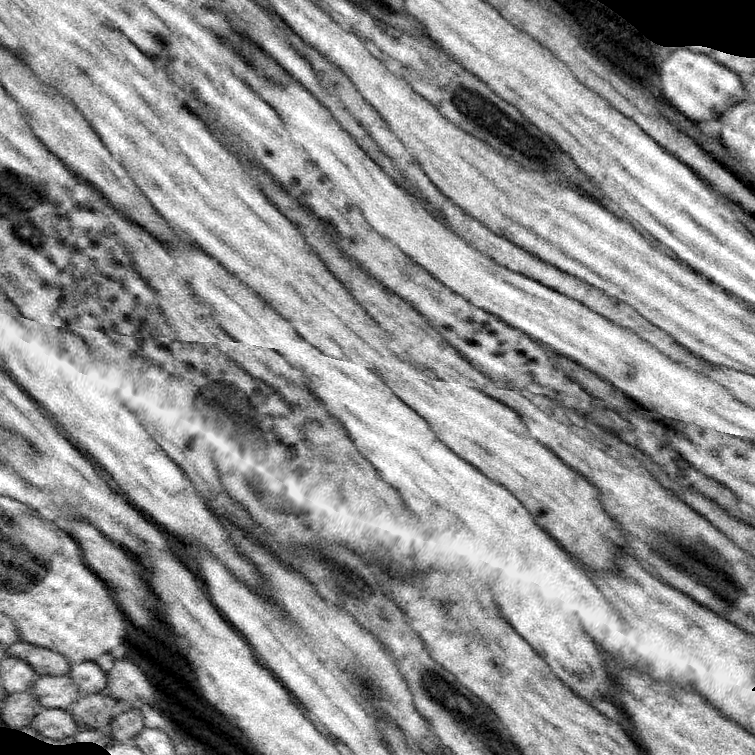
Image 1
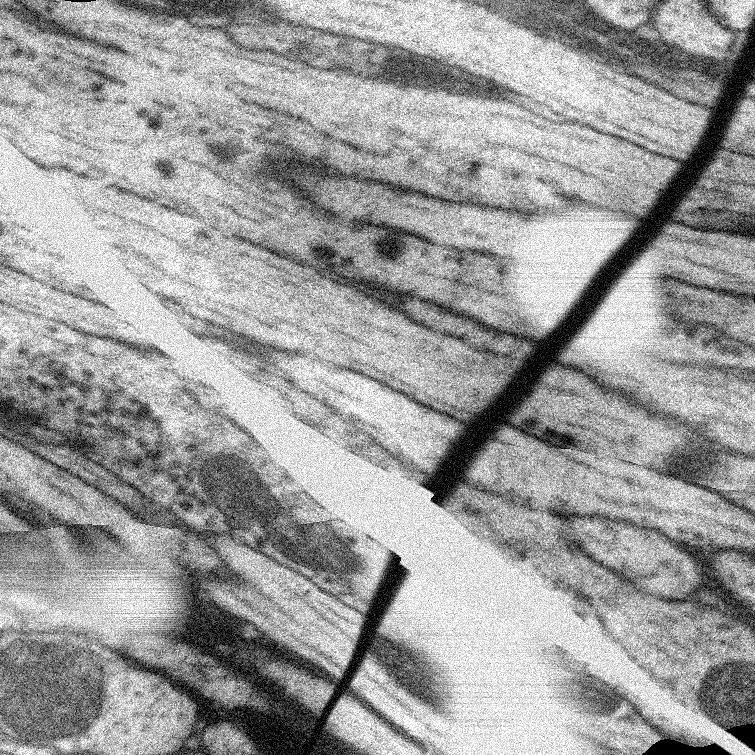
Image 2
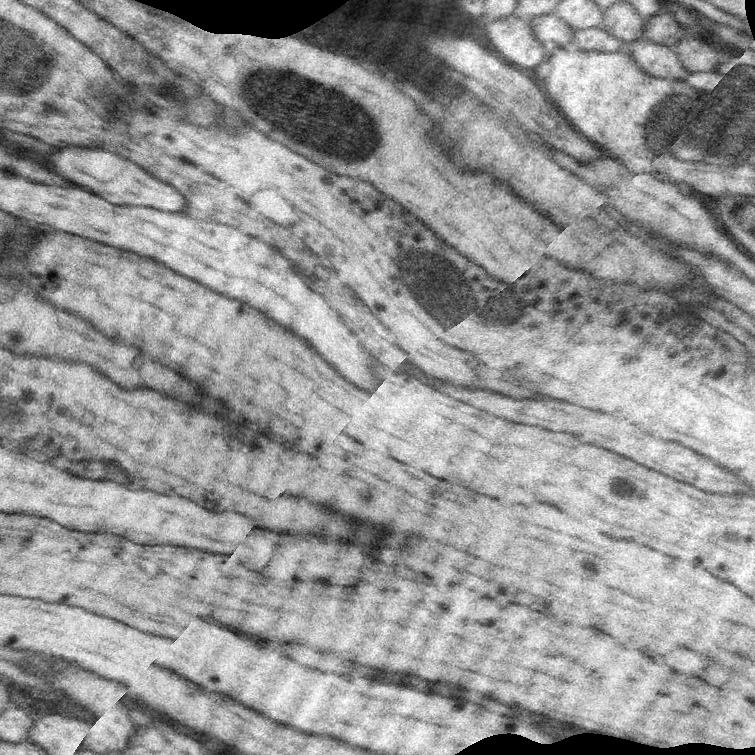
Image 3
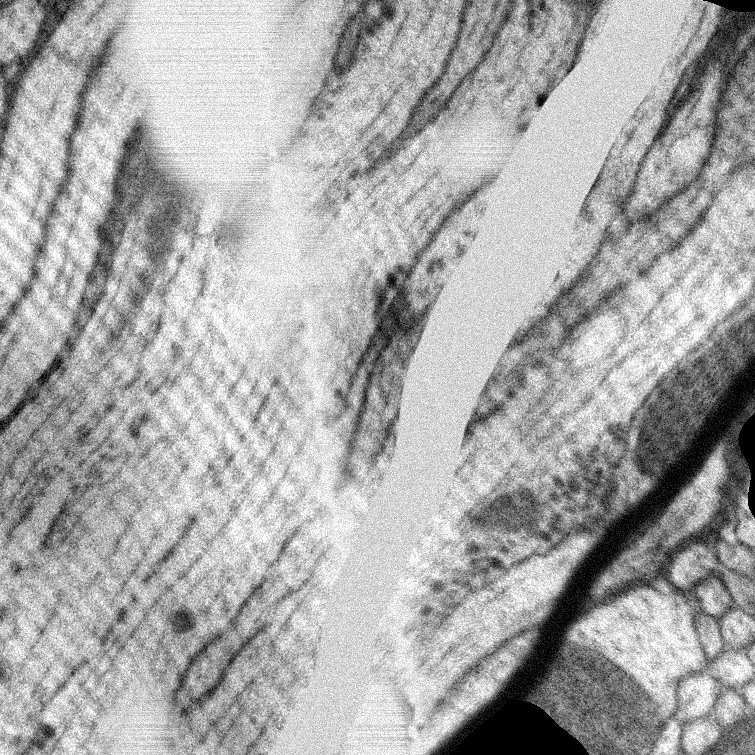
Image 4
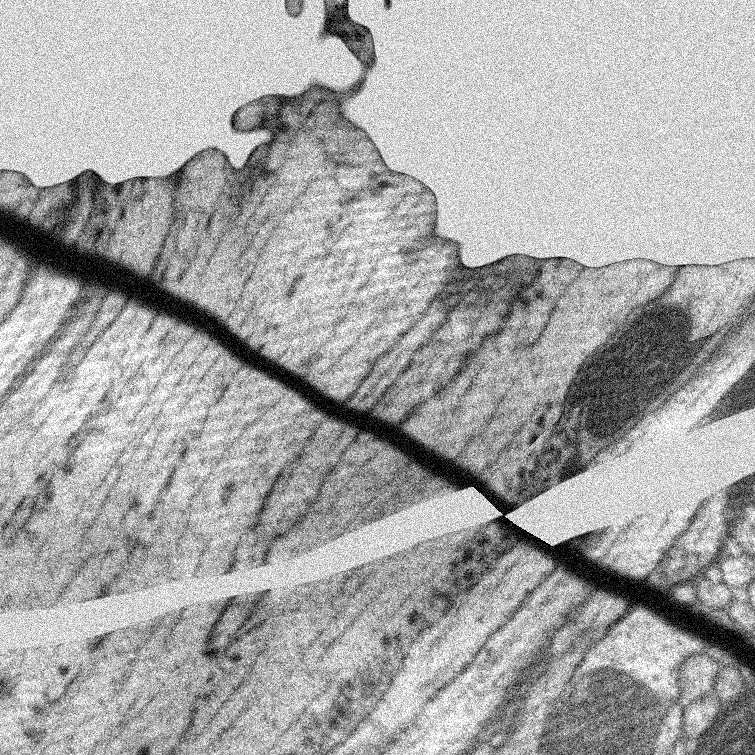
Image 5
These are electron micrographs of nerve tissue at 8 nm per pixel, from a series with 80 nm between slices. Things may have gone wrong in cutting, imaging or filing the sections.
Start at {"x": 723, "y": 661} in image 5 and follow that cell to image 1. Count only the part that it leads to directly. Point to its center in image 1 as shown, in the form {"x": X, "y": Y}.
{"x": 16, "y": 676}

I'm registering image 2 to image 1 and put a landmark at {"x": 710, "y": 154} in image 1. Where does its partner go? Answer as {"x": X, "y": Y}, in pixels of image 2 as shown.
{"x": 665, "y": 60}

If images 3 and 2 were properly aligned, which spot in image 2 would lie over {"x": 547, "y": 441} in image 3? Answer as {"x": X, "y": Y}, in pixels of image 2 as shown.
{"x": 196, "y": 299}

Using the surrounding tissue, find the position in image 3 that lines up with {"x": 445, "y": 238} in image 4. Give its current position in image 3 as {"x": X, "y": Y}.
{"x": 234, "y": 280}

